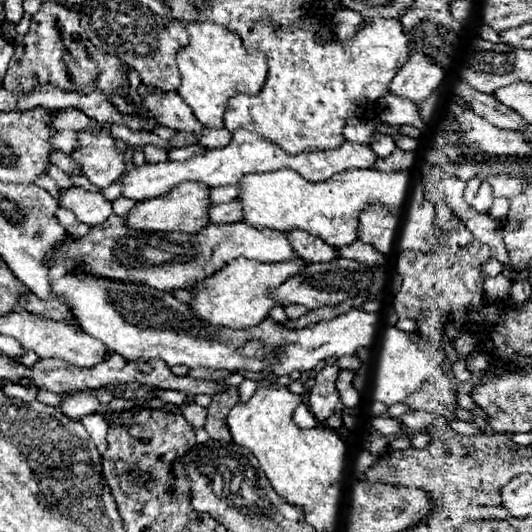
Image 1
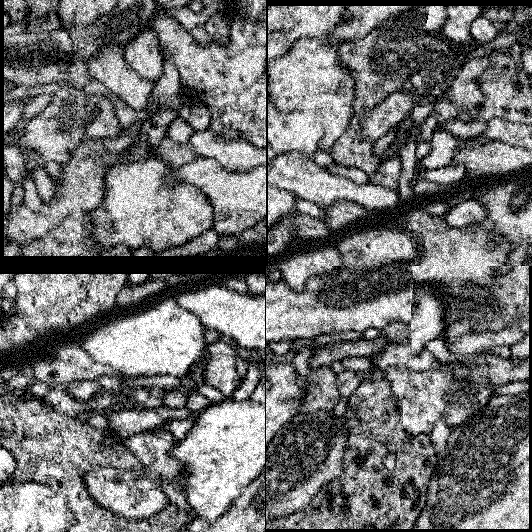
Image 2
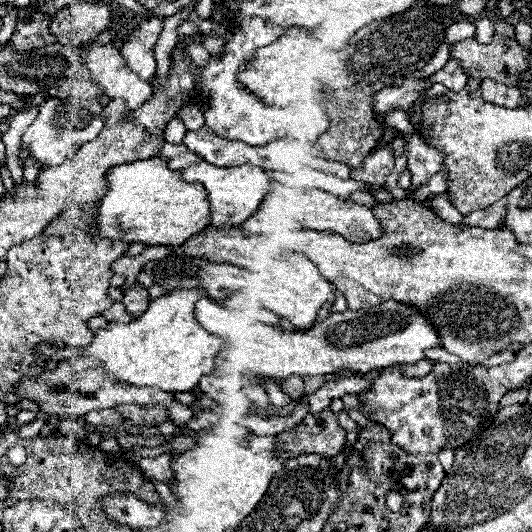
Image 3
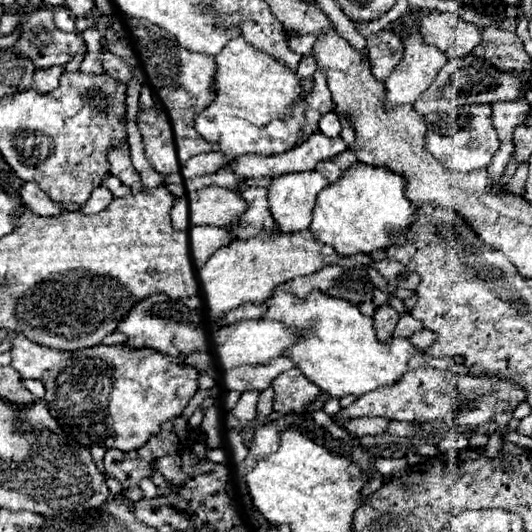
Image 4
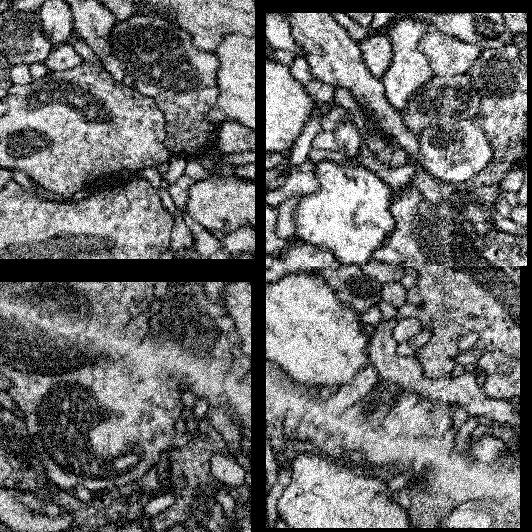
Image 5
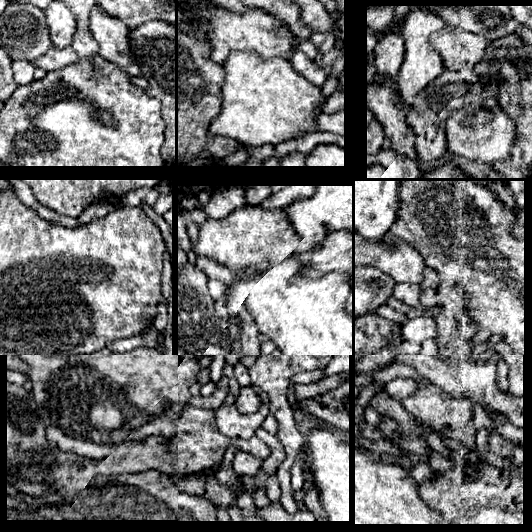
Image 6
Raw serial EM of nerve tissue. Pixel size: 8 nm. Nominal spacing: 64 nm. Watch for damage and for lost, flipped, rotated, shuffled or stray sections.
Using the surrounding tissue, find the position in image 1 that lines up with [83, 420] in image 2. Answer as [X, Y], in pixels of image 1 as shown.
[417, 449]

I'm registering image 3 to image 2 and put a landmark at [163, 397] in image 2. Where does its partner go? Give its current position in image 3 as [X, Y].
[170, 415]

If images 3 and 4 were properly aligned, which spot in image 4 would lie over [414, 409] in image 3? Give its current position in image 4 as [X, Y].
[131, 397]

